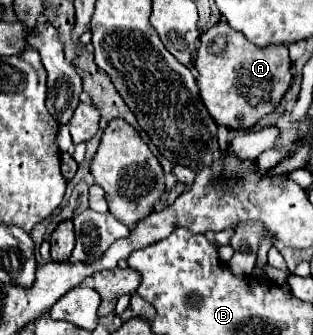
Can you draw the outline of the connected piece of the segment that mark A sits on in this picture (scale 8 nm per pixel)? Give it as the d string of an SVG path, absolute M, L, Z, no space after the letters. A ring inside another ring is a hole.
M216 23L202 35L194 65L200 73L196 83L206 109L218 125L226 125L228 129L254 127L264 115L272 113L280 105L292 83L292 61L286 45L256 47L228 23Z

